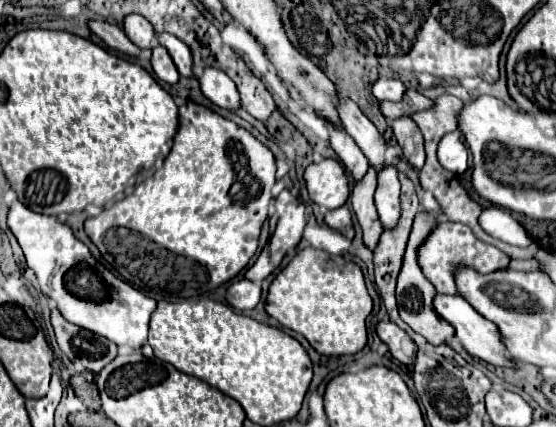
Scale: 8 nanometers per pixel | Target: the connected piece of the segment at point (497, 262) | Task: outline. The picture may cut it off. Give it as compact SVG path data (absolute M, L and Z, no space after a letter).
M453 222L437 224L433 234L419 248L419 266L421 266L423 274L437 288L439 294L451 294L451 296L457 294L457 284L453 280L455 268L467 266L467 268L473 268L479 274L489 274L489 272L507 268L509 260L511 258L507 254L503 254L499 248L477 240L475 234L471 232L471 228L467 228L463 224L453 224Z

